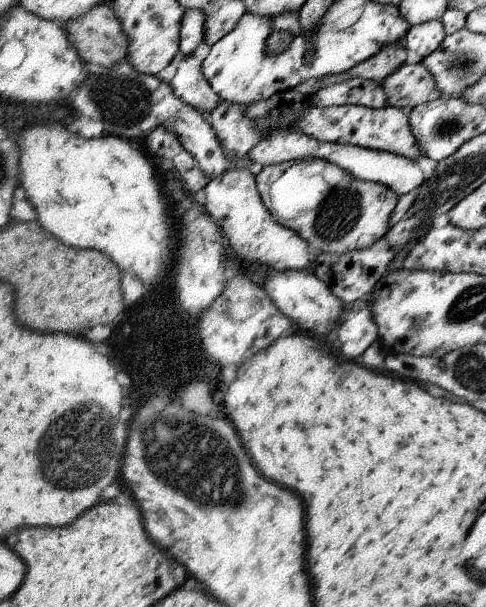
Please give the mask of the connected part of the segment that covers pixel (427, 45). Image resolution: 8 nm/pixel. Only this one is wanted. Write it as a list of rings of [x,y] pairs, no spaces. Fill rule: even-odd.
[[[431,20],[418,26],[410,26],[403,44],[407,51],[428,59],[432,58],[434,51],[442,45],[445,39],[445,25],[441,20]]]

